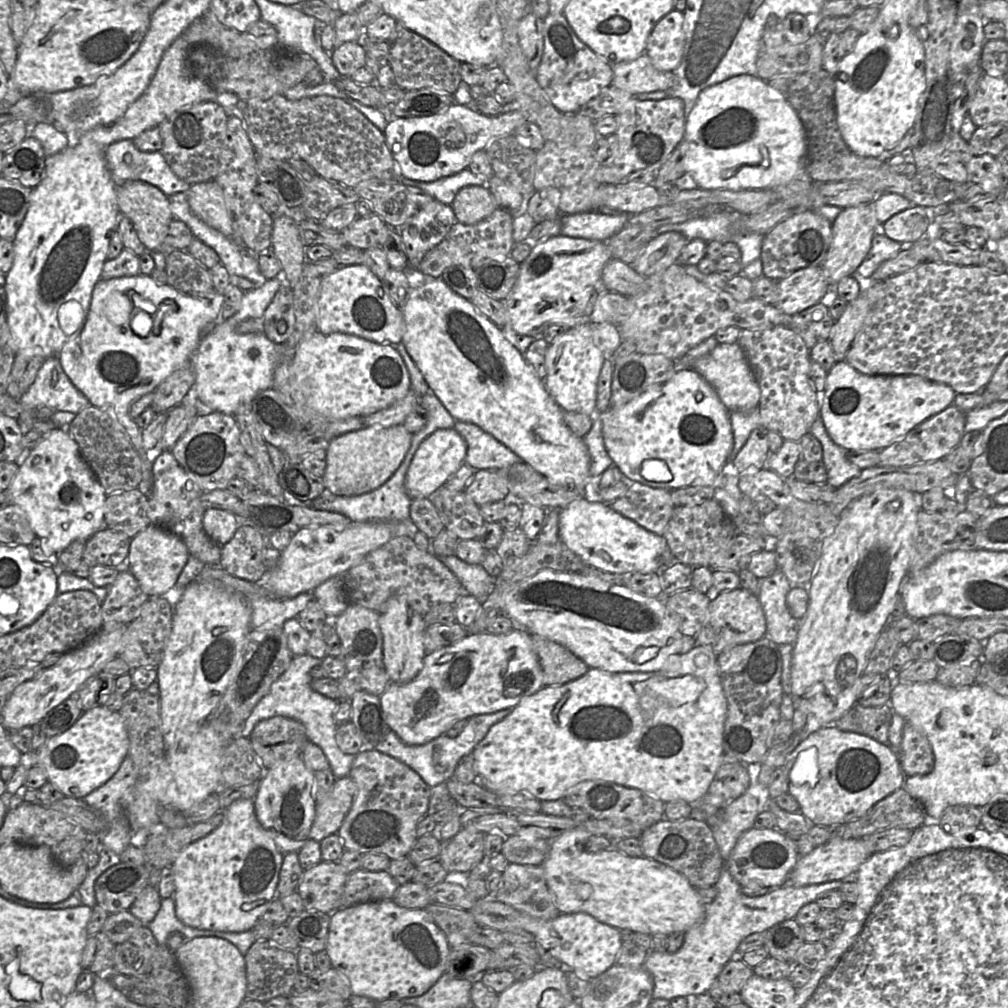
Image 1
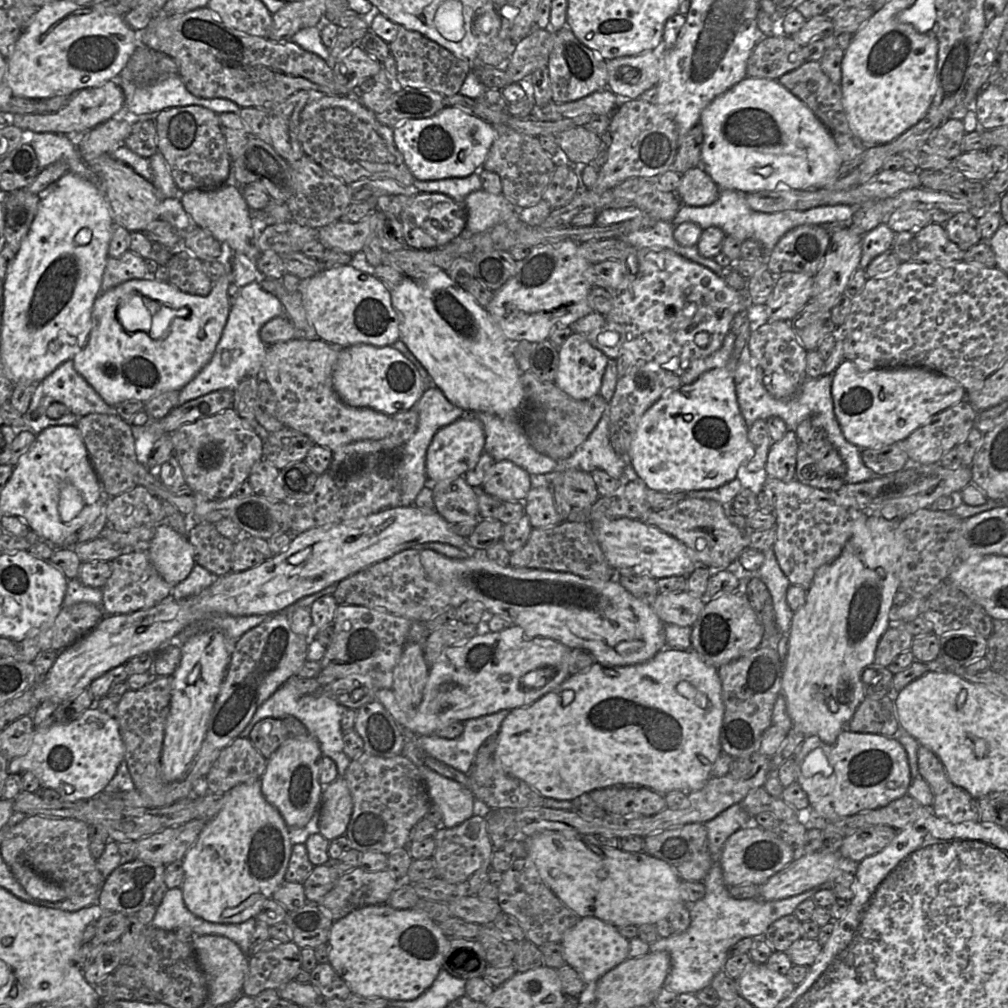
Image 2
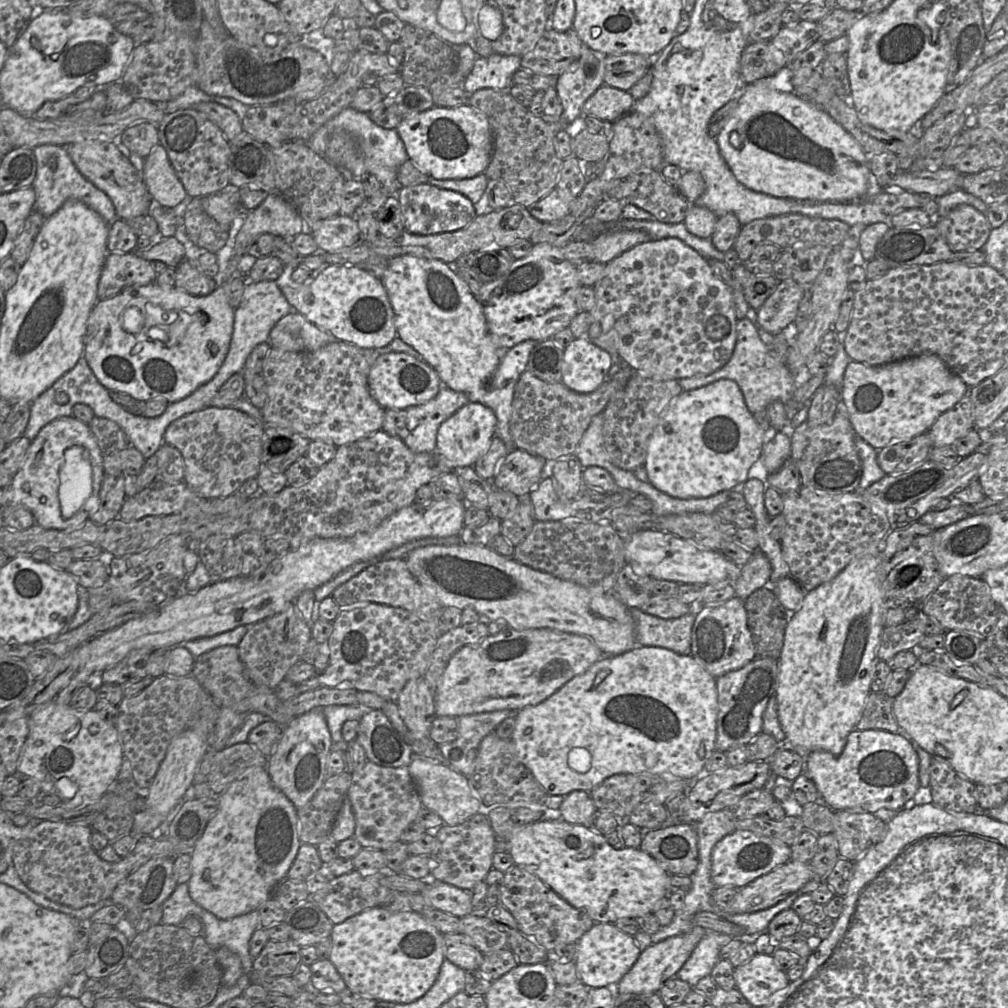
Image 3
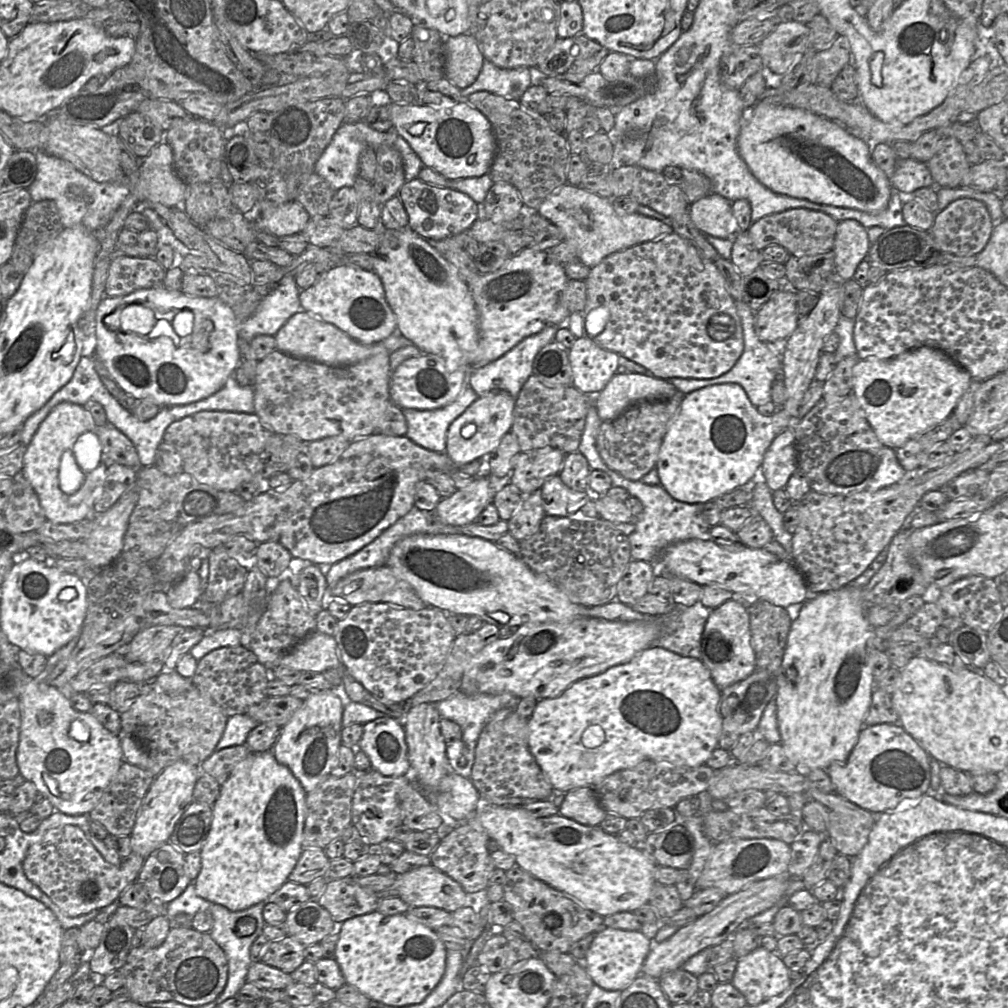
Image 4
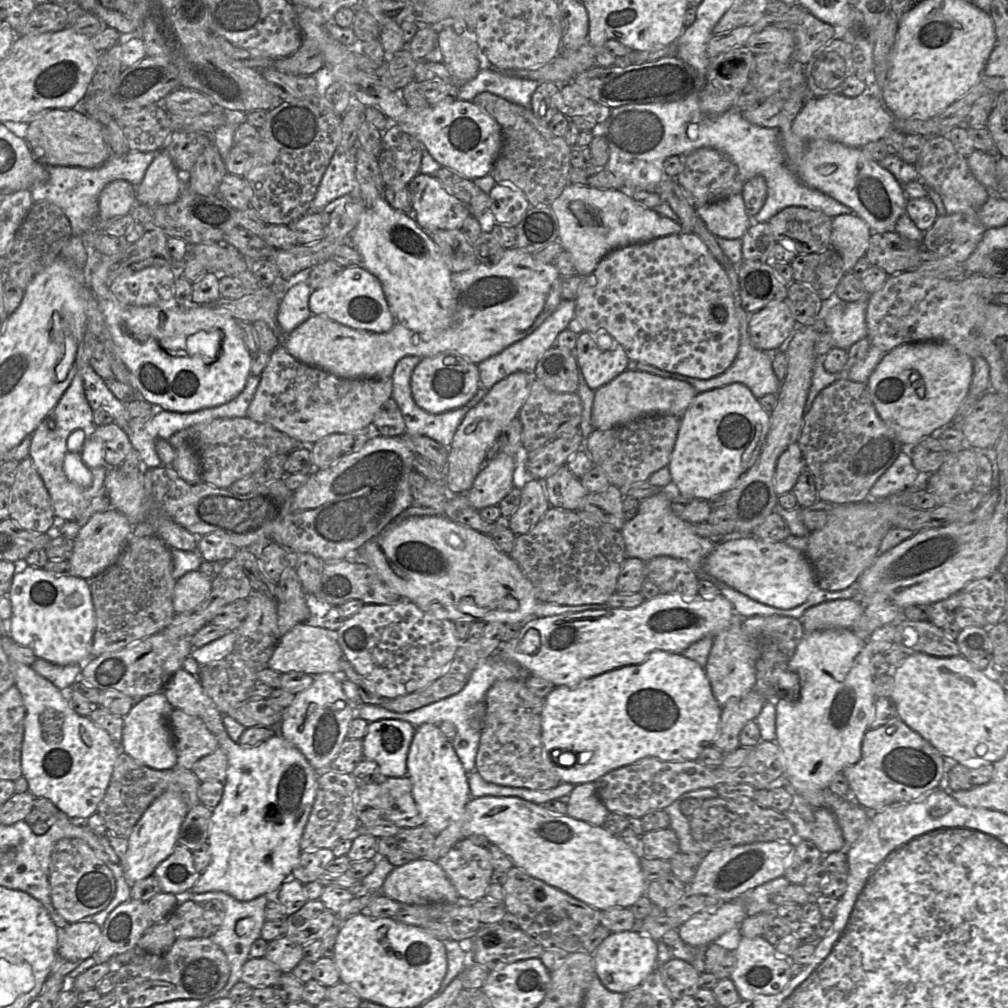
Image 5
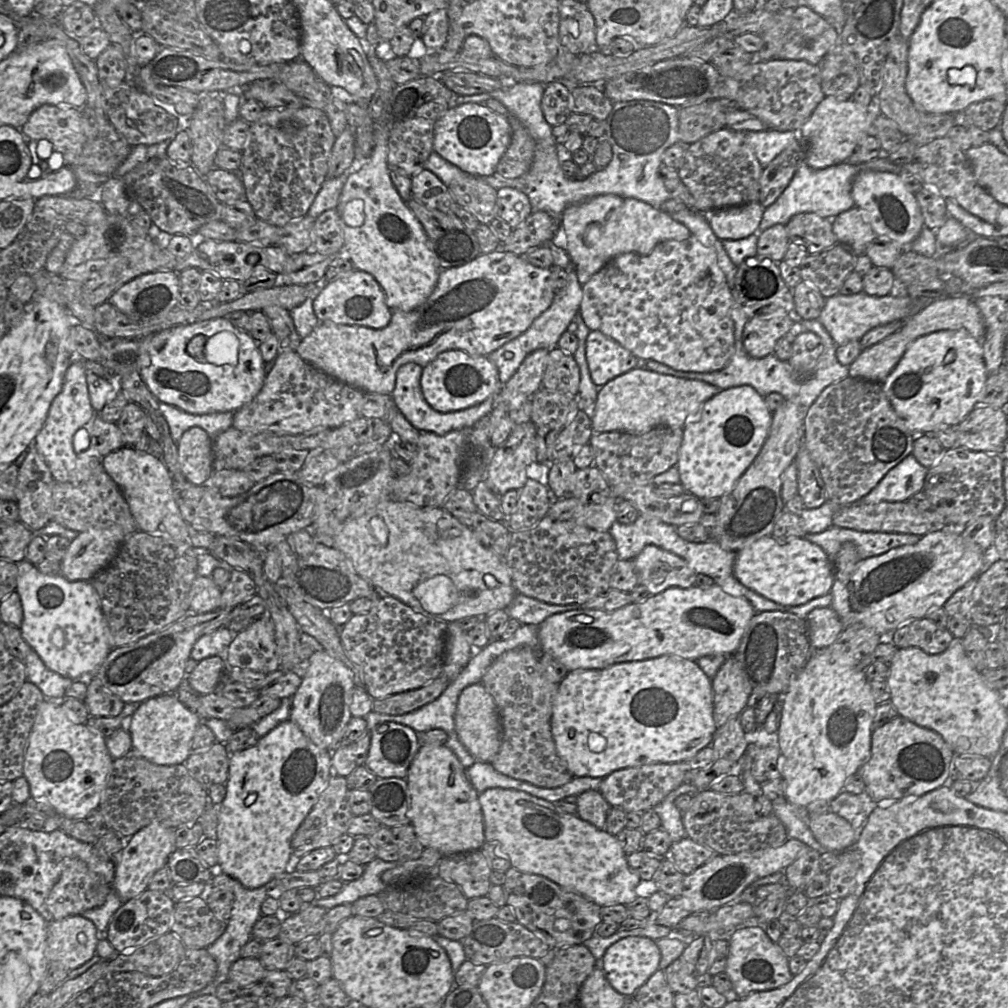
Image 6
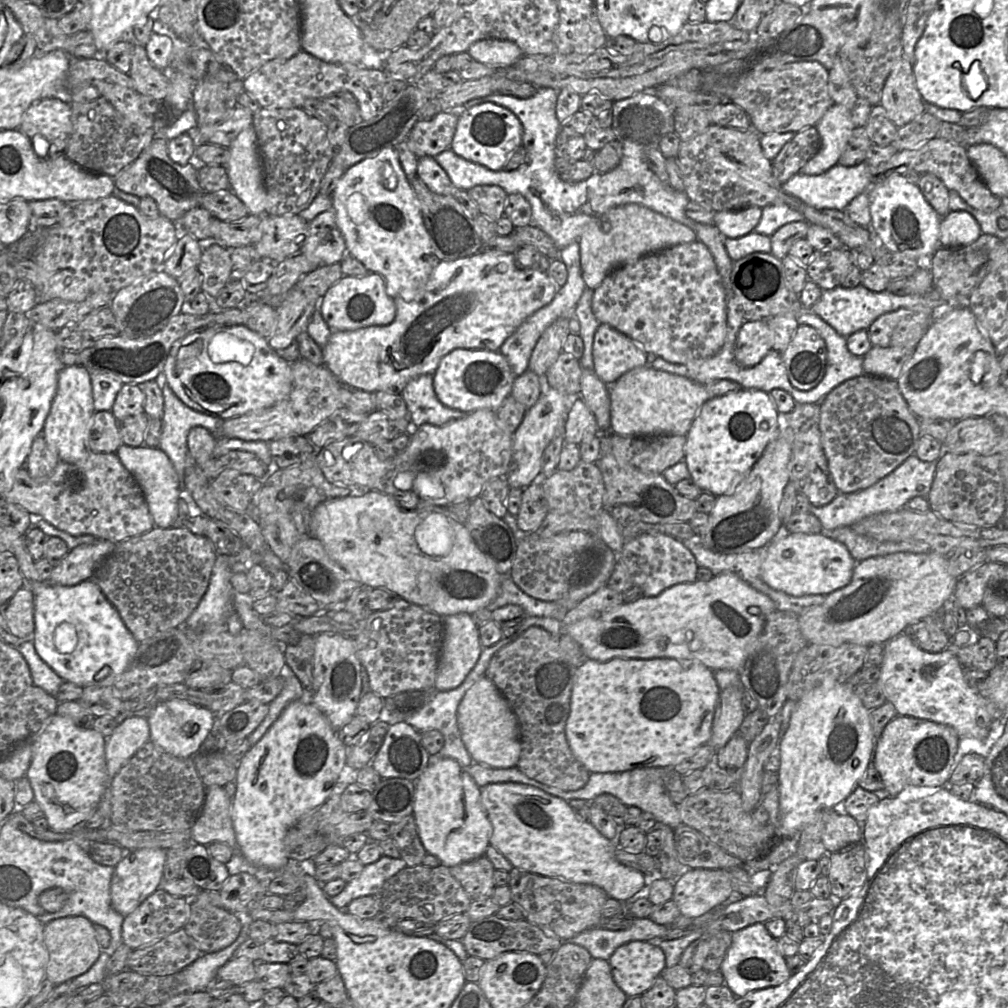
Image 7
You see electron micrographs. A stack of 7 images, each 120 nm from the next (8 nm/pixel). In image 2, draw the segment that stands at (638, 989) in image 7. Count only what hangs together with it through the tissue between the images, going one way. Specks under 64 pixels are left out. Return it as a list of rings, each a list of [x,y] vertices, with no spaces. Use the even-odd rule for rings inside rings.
[[[597,917],[580,918],[575,926],[565,932],[560,943],[566,964],[572,966],[587,984],[595,984],[604,974],[629,957],[629,940],[618,932],[617,927]]]

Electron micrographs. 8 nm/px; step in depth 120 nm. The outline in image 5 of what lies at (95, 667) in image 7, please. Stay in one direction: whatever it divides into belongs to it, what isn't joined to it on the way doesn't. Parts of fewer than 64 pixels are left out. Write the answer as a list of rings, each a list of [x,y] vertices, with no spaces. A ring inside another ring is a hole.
[[[28,566],[14,574],[9,591],[12,615],[9,622],[9,635],[18,644],[33,651],[39,659],[57,665],[84,665],[91,658],[91,644],[96,620],[92,603],[89,580],[71,574],[57,575],[43,568]]]

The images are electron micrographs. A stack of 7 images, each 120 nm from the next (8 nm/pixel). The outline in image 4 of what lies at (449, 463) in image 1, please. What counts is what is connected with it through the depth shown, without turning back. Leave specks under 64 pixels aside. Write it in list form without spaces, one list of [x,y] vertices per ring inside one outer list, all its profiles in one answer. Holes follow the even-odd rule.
[[[493,390],[478,397],[449,426],[446,435],[447,456],[458,464],[485,459],[499,444],[501,438],[511,430],[516,398],[504,390]]]

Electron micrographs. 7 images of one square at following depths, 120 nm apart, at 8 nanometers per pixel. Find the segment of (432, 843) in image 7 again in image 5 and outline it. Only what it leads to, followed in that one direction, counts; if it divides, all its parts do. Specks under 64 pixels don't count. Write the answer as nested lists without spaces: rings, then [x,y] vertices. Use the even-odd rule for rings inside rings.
[[[435,724],[416,727],[407,756],[407,776],[412,781],[412,796],[424,825],[436,836],[451,823],[460,819],[472,796],[468,773],[460,762],[451,741]]]

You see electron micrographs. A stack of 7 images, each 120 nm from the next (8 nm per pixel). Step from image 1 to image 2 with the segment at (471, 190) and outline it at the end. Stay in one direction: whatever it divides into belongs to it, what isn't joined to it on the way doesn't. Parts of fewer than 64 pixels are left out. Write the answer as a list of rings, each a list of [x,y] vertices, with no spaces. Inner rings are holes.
[[[484,189],[473,191],[468,194],[464,201],[467,214],[466,231],[469,233],[480,233],[503,223],[517,208],[503,194],[492,194]]]

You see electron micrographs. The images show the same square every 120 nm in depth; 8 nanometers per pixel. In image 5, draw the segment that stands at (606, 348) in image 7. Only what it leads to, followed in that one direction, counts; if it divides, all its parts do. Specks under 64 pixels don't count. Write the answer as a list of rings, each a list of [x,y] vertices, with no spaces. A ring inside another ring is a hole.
[[[587,332],[577,337],[574,355],[580,374],[594,391],[627,370],[630,361],[623,348],[602,350]]]

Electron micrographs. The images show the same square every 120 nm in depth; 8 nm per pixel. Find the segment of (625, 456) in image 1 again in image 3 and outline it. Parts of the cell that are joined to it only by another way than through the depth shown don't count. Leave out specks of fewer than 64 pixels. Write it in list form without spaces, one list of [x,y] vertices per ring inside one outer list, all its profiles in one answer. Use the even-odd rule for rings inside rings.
[[[720,379],[684,391],[665,410],[649,440],[644,467],[648,481],[675,498],[706,498],[731,491],[748,480],[748,471],[760,459],[769,432],[755,421],[738,384]]]

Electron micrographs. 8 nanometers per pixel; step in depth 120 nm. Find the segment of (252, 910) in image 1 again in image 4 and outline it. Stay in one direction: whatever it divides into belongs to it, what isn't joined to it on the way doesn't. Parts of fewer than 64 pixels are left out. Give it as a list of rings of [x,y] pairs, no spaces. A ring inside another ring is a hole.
[[[272,751],[252,752],[247,758],[238,763],[232,770],[228,779],[221,785],[219,797],[213,804],[213,816],[209,834],[201,852],[201,870],[197,878],[192,882],[197,895],[207,901],[224,906],[230,911],[245,910],[260,902],[266,902],[289,879],[289,875],[295,868],[303,851],[303,831],[305,823],[305,791],[298,779],[288,767],[277,762]]]

